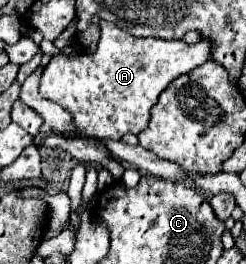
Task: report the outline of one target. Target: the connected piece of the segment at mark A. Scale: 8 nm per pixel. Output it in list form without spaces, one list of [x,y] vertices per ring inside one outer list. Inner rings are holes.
[[[102,22],[100,26],[102,36],[92,54],[78,54],[74,58],[58,54],[50,60],[40,78],[40,94],[68,110],[82,134],[120,140],[128,132],[138,134],[146,128],[150,108],[160,92],[178,76],[210,60],[212,44],[200,40],[188,46],[182,40],[136,38],[122,32],[116,24]]]

